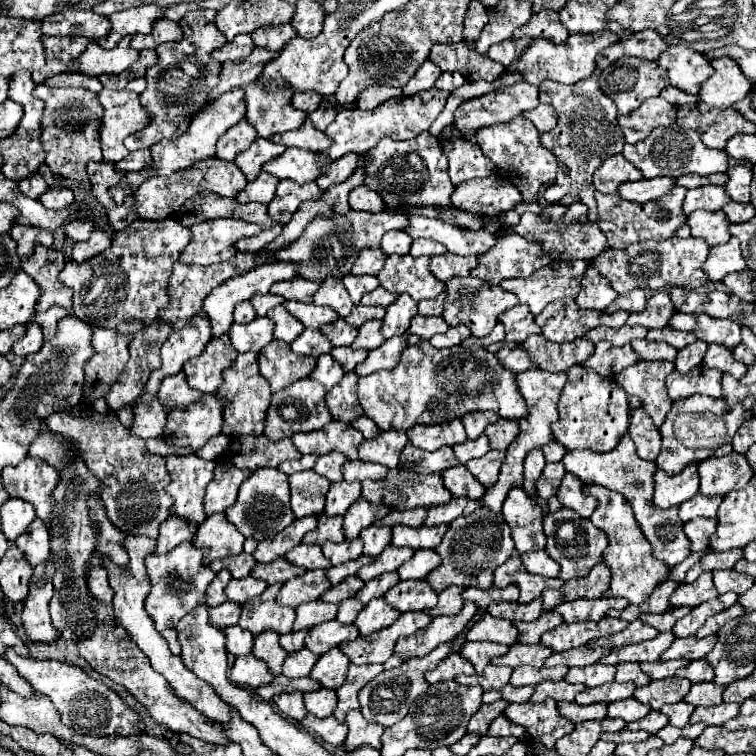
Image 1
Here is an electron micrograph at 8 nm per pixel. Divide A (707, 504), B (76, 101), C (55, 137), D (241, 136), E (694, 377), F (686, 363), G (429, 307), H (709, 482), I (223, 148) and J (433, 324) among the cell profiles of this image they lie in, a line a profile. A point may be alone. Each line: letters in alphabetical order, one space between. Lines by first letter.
A
B C
D I
E
F
G
H
J

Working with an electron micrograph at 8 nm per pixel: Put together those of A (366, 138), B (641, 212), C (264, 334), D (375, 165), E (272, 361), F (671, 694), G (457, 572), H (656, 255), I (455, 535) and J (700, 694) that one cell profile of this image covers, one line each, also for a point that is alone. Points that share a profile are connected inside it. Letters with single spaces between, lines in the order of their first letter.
A
B
C
D
E
F
G I
H
J

